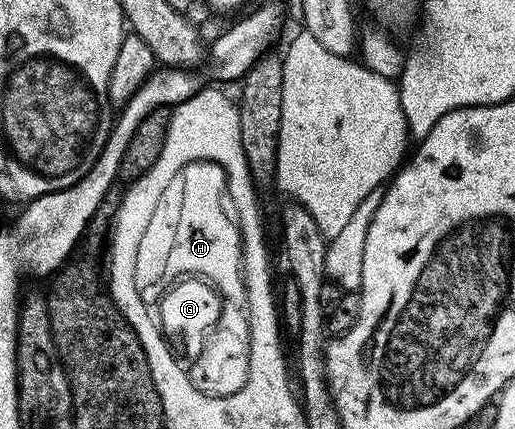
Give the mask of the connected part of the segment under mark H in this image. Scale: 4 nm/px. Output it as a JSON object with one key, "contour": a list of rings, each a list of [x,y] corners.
{"contour":[[[200,161],[191,163],[180,173],[184,191],[182,201],[178,204],[178,215],[176,211],[174,233],[171,243],[166,245],[166,256],[168,261],[162,266],[161,284],[169,285],[175,279],[183,275],[197,275],[208,280],[218,290],[222,298],[222,308],[219,319],[216,321],[216,329],[204,339],[200,353],[193,360],[194,368],[189,368],[188,374],[194,381],[194,387],[200,389],[200,393],[210,395],[214,399],[228,397],[232,393],[240,393],[248,381],[248,365],[250,364],[250,326],[248,325],[248,293],[242,276],[242,244],[239,242],[240,235],[236,230],[233,218],[226,216],[227,204],[224,196],[227,194],[226,171],[212,161]]]}

